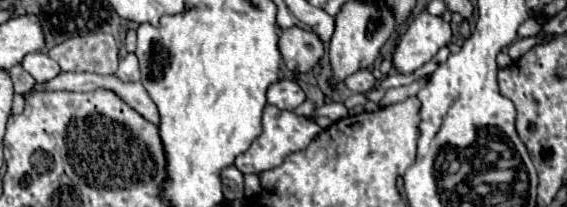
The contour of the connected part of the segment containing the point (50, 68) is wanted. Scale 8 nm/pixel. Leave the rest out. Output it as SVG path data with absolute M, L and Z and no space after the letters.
M34 52L34 54L28 54L24 60L22 60L22 68L34 76L34 80L38 84L46 84L50 82L52 78L56 78L62 70L60 66L48 56L48 54L42 54L42 52Z

